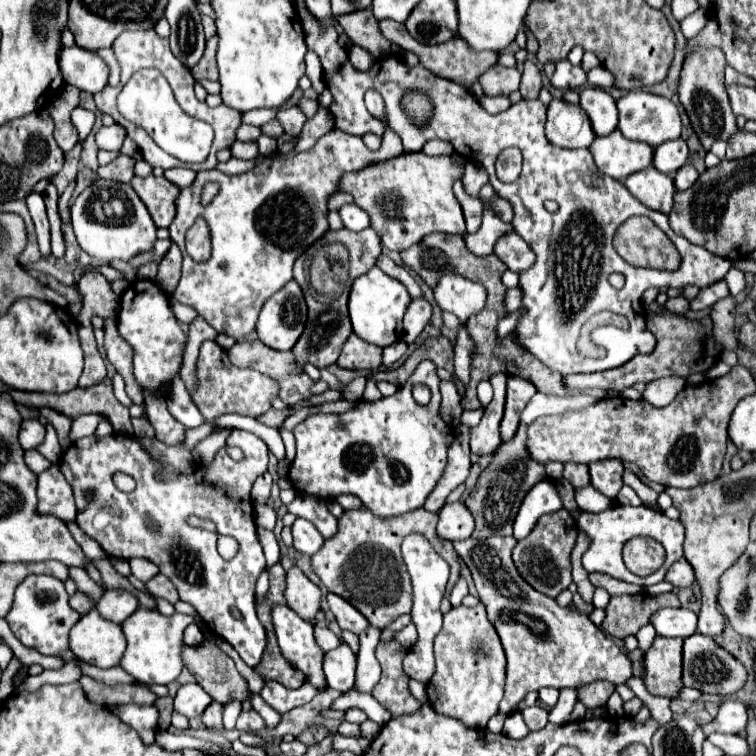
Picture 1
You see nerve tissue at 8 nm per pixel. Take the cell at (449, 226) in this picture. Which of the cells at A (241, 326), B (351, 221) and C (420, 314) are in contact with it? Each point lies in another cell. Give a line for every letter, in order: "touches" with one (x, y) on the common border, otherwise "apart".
A: touches (366, 167)
B: touches (365, 211)
C: apart

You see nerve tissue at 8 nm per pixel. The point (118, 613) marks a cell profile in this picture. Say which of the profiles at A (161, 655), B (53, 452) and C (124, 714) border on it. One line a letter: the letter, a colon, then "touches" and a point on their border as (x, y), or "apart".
A: touches (129, 616)
B: apart
C: apart

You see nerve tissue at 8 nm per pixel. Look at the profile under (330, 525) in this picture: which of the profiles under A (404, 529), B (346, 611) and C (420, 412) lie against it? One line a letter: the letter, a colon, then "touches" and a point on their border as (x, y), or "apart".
A: touches (336, 533)
B: apart
C: touches (313, 496)

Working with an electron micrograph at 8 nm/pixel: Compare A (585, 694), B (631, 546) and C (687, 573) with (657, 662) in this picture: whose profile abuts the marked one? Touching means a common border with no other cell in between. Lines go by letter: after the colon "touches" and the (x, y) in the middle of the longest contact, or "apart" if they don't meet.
A: apart
B: apart
C: apart

